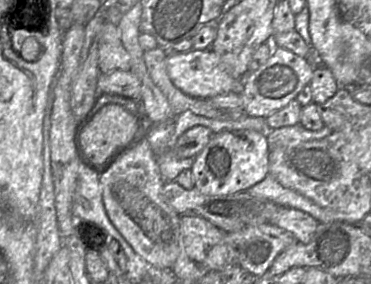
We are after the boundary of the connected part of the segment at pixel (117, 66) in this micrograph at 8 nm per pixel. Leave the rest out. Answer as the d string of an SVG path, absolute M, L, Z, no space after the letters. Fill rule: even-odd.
M111 22L104 23L100 32L98 66L101 74L131 68L131 58L122 44L120 30Z

